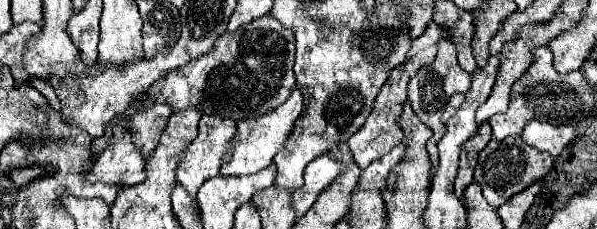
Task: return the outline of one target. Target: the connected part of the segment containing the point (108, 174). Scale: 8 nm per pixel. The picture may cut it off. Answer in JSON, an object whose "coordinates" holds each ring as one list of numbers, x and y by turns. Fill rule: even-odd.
{"coordinates":[[114,125,112,141,100,153,88,181,118,183,124,187,142,183,146,177,146,157,132,143,132,133,120,125]]}

